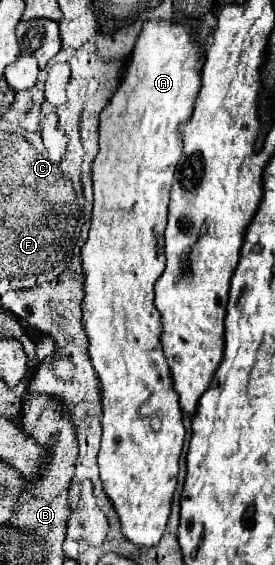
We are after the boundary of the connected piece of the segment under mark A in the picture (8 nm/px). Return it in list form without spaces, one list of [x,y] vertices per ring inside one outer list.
[[[144,22],[144,28],[138,36],[138,42],[132,50],[130,56],[130,64],[126,68],[126,76],[118,88],[118,92],[110,98],[110,104],[102,110],[100,114],[100,152],[96,154],[94,162],[92,162],[92,186],[94,186],[94,210],[92,210],[92,224],[90,224],[90,234],[88,240],[82,248],[82,270],[84,270],[84,302],[82,302],[82,310],[84,310],[84,330],[88,336],[88,354],[92,360],[92,366],[100,378],[100,386],[102,386],[102,444],[100,444],[100,452],[98,452],[98,466],[100,466],[100,478],[102,478],[102,488],[104,494],[110,498],[118,518],[120,518],[120,526],[122,526],[122,534],[126,540],[130,540],[132,544],[136,544],[138,548],[152,548],[160,542],[162,532],[166,528],[168,522],[168,514],[170,514],[170,504],[172,504],[172,494],[176,488],[176,476],[178,476],[178,460],[182,454],[182,444],[184,444],[184,424],[182,424],[182,410],[178,406],[178,394],[172,388],[172,376],[168,370],[168,362],[164,358],[162,352],[162,344],[160,344],[160,336],[162,336],[162,316],[154,306],[154,284],[158,282],[158,278],[164,272],[164,230],[166,230],[166,218],[168,218],[168,202],[170,202],[170,188],[174,182],[174,172],[176,166],[182,158],[182,134],[180,126],[184,122],[190,120],[192,110],[194,110],[194,102],[200,90],[200,72],[198,72],[198,42],[194,40],[194,34],[190,32],[188,26],[182,24],[166,24],[166,22]]]

